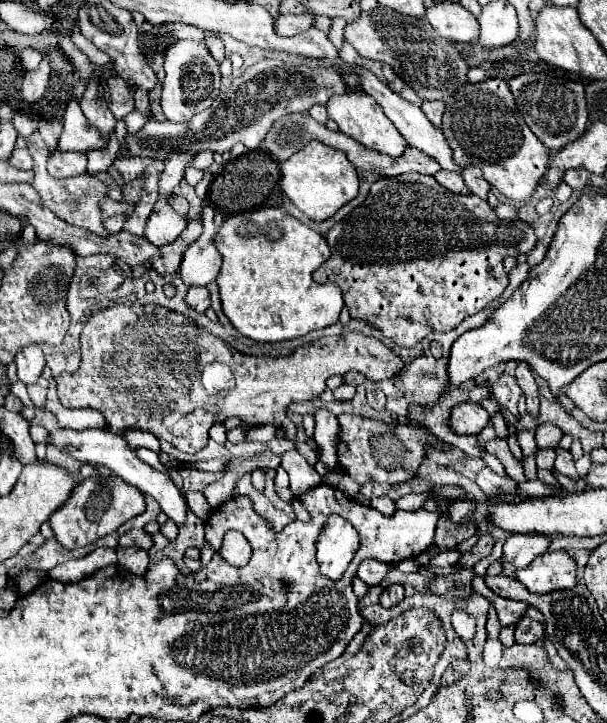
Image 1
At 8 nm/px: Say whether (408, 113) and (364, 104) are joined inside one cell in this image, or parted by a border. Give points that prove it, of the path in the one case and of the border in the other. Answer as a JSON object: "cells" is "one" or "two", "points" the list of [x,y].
{"cells":"two","points":[[361,89],[371,95],[371,97],[374,97],[375,101],[381,105],[385,115],[397,127],[408,146]]}

